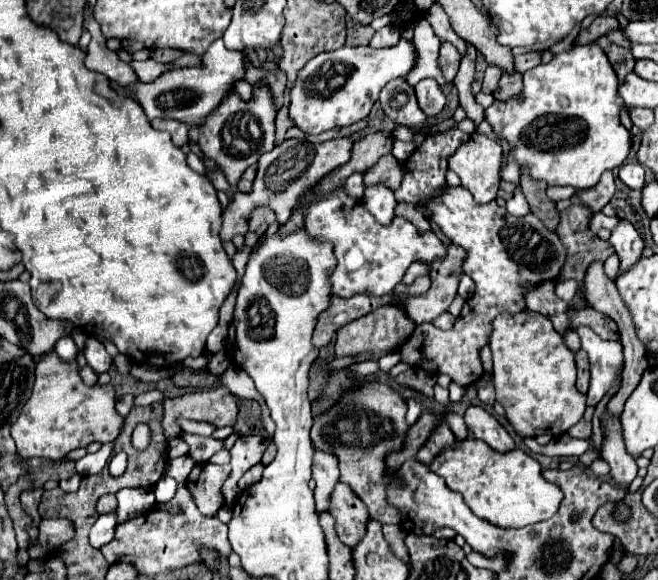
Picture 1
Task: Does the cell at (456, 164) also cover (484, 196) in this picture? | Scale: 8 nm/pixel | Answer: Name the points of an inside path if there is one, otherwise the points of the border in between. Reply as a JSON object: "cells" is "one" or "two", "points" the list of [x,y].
{"cells":"one","points":[[472,182]]}

